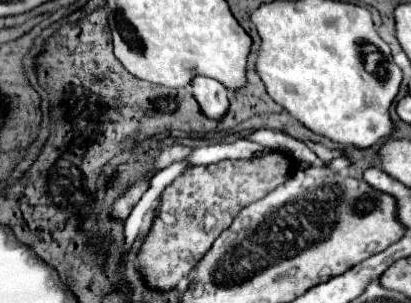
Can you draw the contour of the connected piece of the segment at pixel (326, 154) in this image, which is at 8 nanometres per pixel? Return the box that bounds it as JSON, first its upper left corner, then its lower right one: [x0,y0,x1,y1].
[307,143,341,161]

